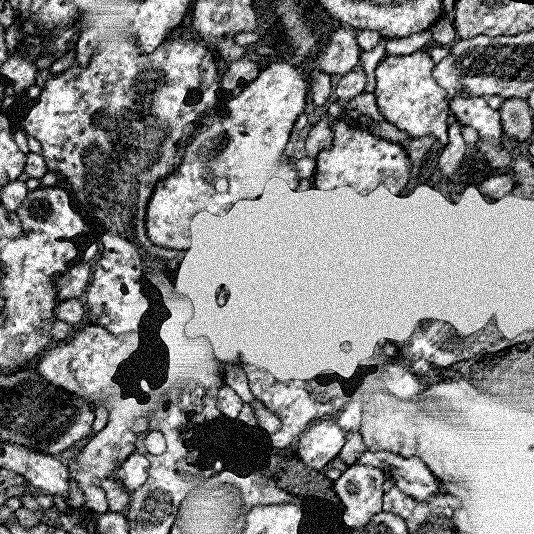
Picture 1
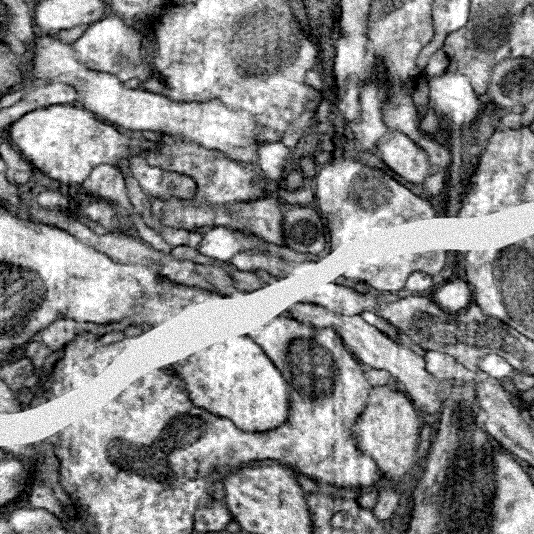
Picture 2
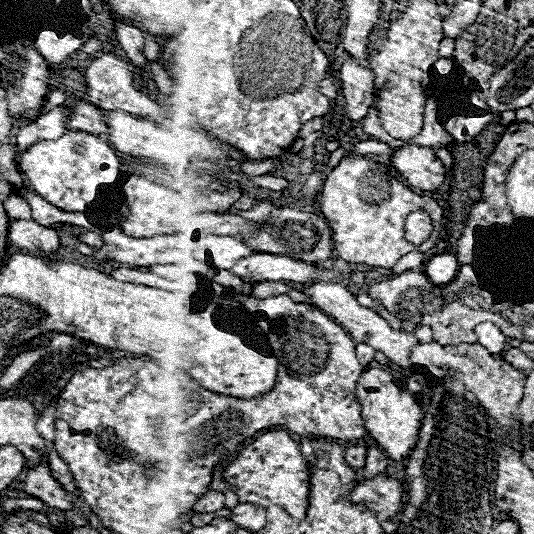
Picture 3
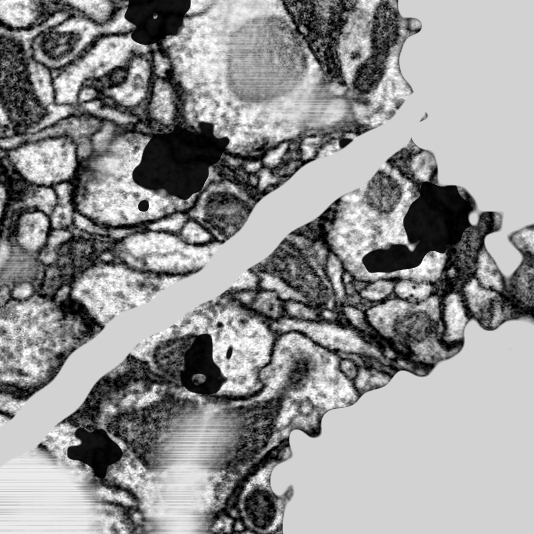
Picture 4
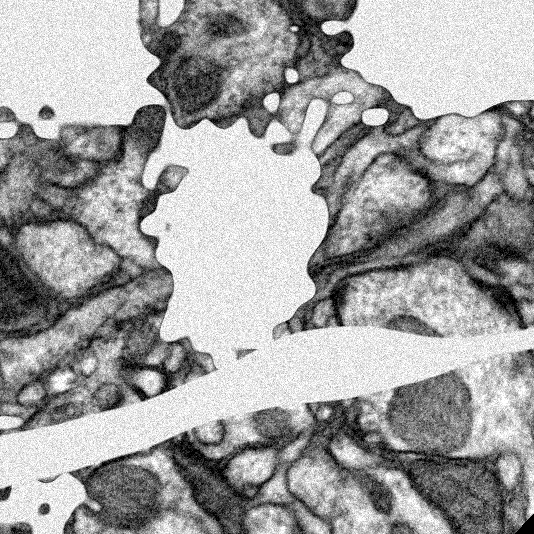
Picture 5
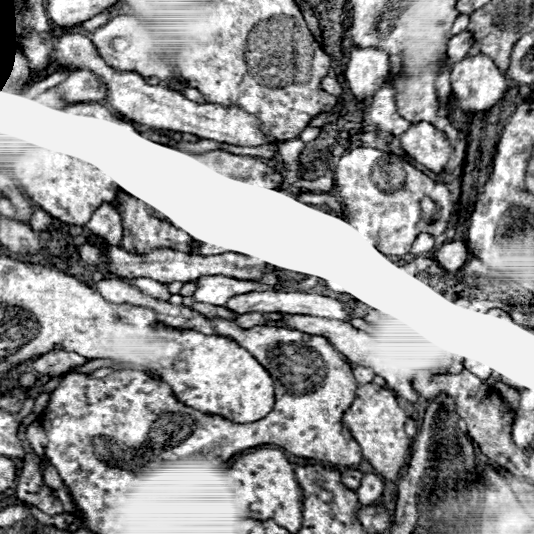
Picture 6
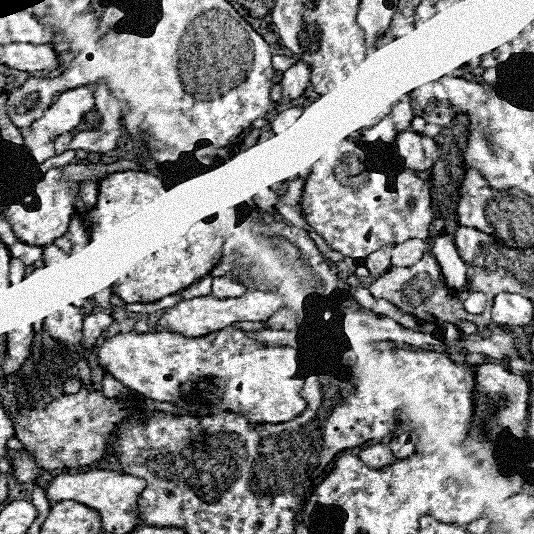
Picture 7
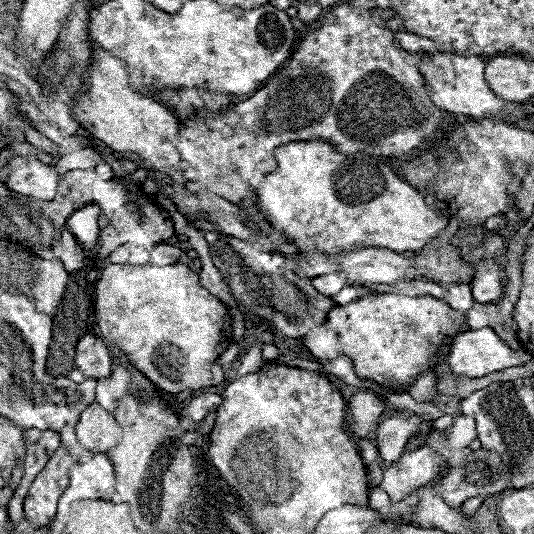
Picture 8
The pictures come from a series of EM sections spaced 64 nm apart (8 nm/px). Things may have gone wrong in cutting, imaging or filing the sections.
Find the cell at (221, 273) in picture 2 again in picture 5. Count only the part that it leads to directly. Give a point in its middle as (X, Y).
(188, 45)

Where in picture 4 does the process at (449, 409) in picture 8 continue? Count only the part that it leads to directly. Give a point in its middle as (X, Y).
(110, 53)

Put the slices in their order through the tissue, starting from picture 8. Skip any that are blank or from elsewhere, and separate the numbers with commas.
8, 4, 7, 1, 5, 3, 6, 2

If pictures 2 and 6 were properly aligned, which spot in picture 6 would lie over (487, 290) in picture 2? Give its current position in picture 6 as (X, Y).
(489, 246)

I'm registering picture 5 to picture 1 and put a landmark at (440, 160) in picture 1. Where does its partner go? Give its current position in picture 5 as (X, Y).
(462, 211)

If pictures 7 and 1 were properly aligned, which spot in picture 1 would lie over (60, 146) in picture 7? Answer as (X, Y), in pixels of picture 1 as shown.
(461, 130)

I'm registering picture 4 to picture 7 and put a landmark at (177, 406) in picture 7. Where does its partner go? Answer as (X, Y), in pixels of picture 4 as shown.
(147, 367)

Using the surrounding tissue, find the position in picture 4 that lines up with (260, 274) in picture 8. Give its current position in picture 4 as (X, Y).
(284, 271)

